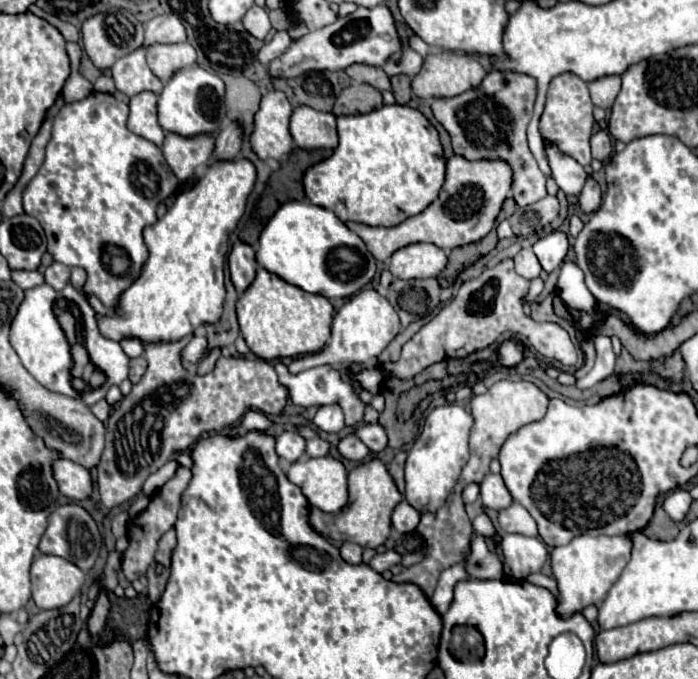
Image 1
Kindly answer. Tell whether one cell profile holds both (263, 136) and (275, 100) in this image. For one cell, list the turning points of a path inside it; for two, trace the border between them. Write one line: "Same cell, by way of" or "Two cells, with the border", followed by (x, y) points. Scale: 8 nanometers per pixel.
Same cell, by way of (260, 131)

